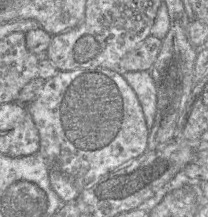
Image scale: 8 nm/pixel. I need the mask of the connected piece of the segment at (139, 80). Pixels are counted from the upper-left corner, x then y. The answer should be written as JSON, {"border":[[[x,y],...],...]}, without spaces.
{"border":[[[149,71],[121,72],[136,93],[141,104],[146,124],[150,129],[154,123],[157,106],[157,90]]]}

